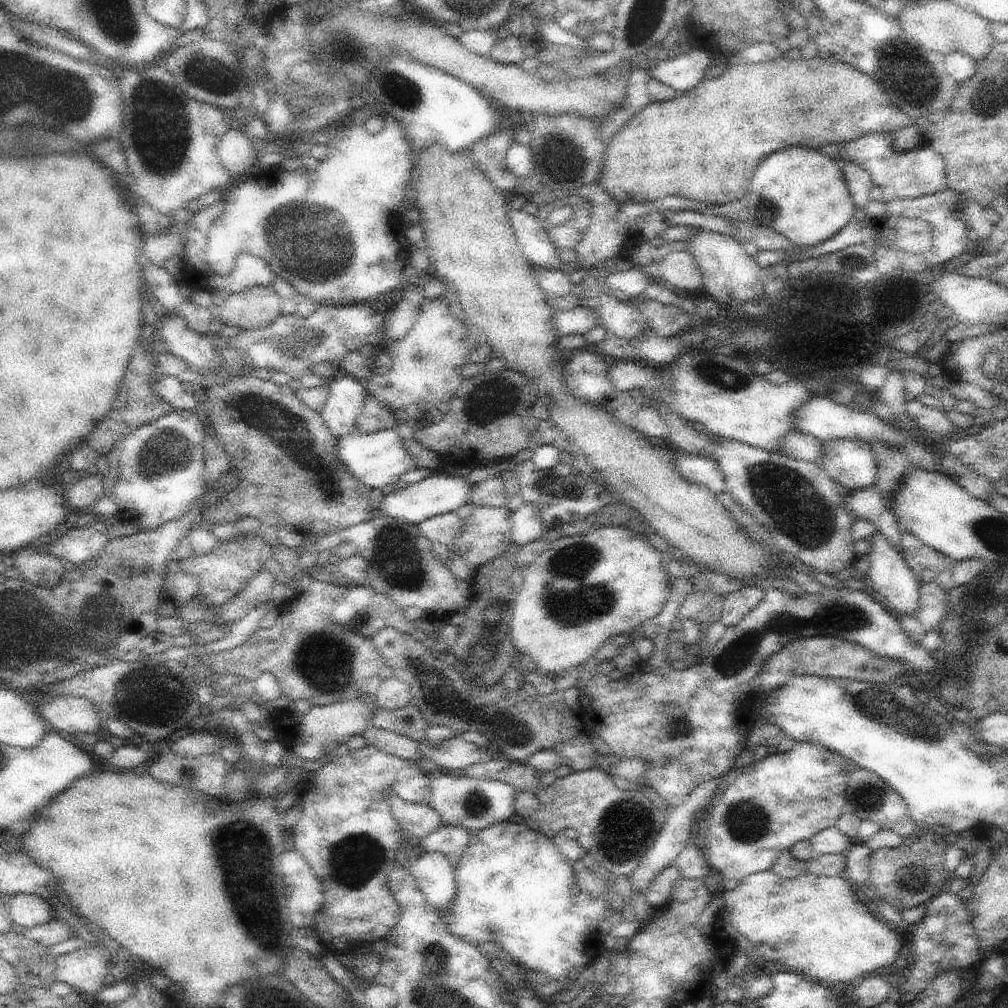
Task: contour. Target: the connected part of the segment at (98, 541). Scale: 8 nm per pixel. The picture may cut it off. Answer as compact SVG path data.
M109 521L94 522L86 528L74 526L52 544L48 552L68 565L82 565L98 556L107 545Z

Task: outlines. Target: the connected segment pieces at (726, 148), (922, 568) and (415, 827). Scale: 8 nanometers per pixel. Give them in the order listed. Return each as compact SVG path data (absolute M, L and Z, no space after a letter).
M781 54L778 58L770 62L742 63L733 67L728 66L721 75L709 79L705 78L696 88L679 95L677 94L673 99L648 103L641 112L634 115L626 123L626 126L622 127L622 130L618 134L614 134L614 136L611 136L607 140L605 161L603 162L602 174L598 184L619 203L628 201L649 203L662 200L666 196L676 195L698 200L698 202L706 202L708 205L723 205L747 196L755 170L763 161L762 158L770 156L776 150L786 148L786 146L794 146L794 144L796 146L800 144L800 146L815 149L820 149L822 146L832 143L841 146L874 131L888 131L889 134L895 133L899 128L904 128L914 123L917 124L918 120L922 122L924 118L913 119L906 116L905 112L902 112L890 102L890 99L886 96L884 89L877 80L875 81L873 78L870 78L870 75L864 74L855 66L822 60L820 56L814 58L814 60L808 60L808 62L806 62L804 57L790 60L786 54Z
M908 531L901 536L901 553L919 583L935 582L946 592L955 587L952 569L956 561L952 557L924 544Z
M398 796L390 797L391 811L404 833L416 838L444 828L441 818L435 810L424 803L409 803Z

